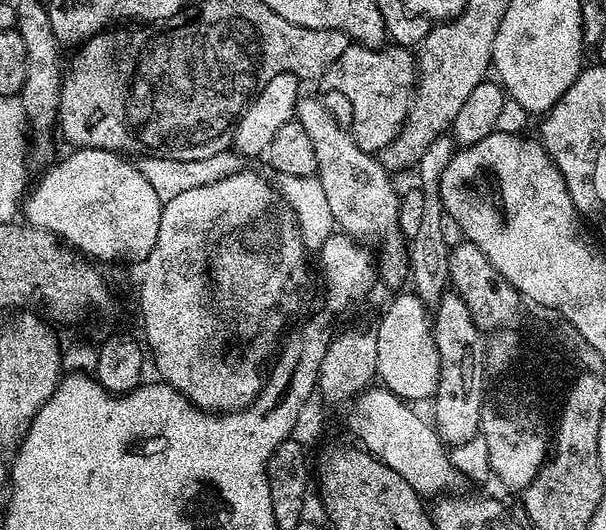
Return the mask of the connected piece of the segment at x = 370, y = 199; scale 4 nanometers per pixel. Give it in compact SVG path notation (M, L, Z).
M301 96L296 103L295 120L302 123L306 135L313 144L314 155L318 158L317 180L322 183L322 191L326 195L326 203L330 207L330 215L333 222L347 236L360 243L368 241L380 241L380 257L378 253L378 277L381 282L385 281L393 291L399 290L399 285L406 281L406 274L409 272L408 249L405 238L400 234L400 198L401 194L396 193L395 187L390 183L389 170L373 155L368 154L358 147L351 132L344 126L316 99Z

